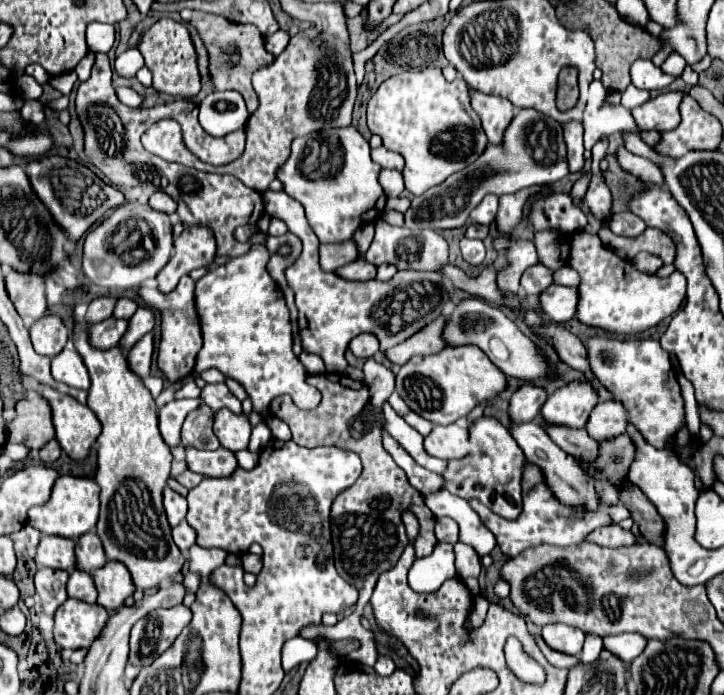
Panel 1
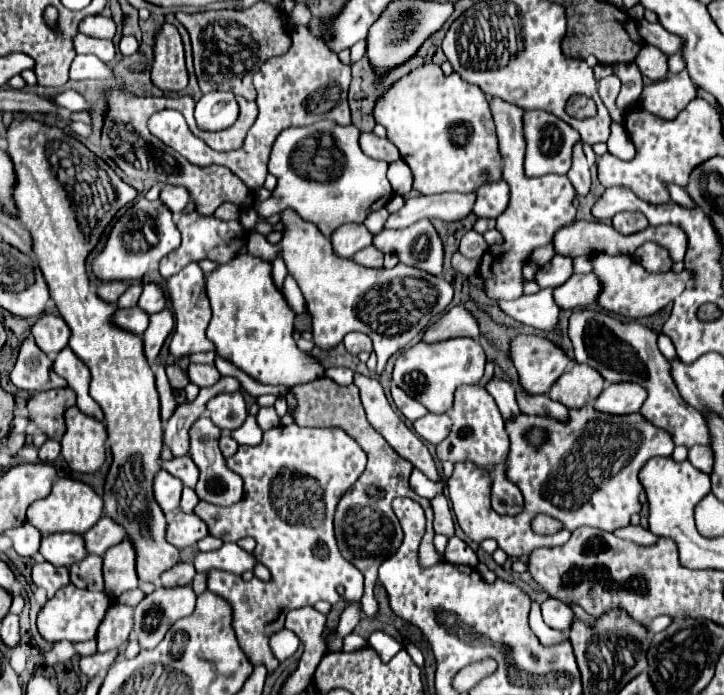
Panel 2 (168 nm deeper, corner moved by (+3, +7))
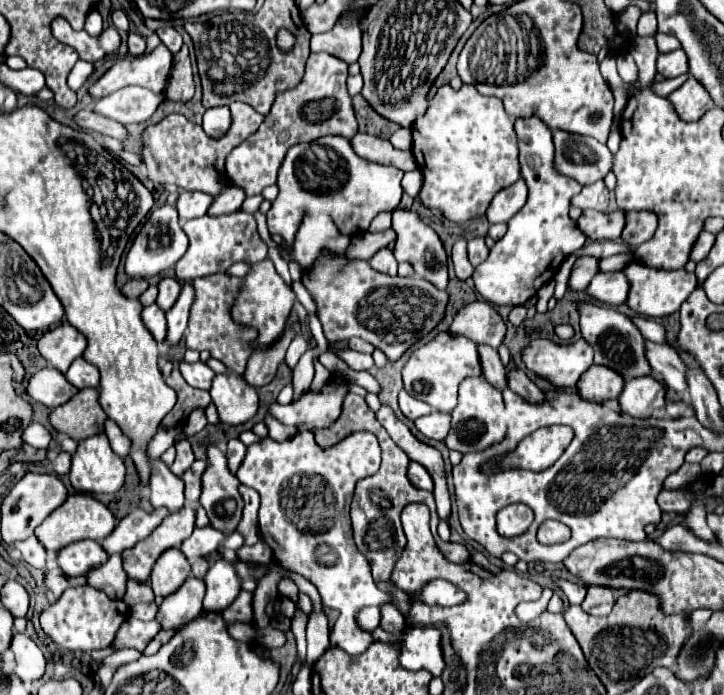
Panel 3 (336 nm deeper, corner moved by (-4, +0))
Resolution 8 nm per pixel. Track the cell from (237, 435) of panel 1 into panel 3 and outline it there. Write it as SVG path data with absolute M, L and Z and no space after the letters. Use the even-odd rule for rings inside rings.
M233 371L215 375L209 393L219 411L221 423L241 425L257 413L257 391Z

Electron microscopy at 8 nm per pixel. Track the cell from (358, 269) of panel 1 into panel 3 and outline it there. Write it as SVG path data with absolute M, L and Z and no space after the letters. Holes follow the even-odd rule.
M379 249L371 259L369 259L369 265L379 271L379 273L387 273L391 277L397 275L397 259L393 257L393 251L391 249Z

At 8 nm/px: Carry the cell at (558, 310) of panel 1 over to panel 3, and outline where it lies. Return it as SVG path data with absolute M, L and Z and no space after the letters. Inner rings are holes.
M613 271L613 273L597 273L587 289L589 295L595 299L607 303L607 305L621 305L627 301L627 291L629 283L623 271Z

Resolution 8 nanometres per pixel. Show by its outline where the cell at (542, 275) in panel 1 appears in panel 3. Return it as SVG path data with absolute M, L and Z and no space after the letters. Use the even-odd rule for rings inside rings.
M587 255L585 257L579 257L577 263L575 263L575 267L573 267L569 287L575 289L575 291L585 289L591 283L591 279L593 279L595 273L599 273L599 259L587 257Z

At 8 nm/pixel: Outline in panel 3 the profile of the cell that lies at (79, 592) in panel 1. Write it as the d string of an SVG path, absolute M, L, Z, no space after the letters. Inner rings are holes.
M111 555L103 567L87 573L87 581L91 587L105 591L111 599L123 599L127 587L127 573L123 569L121 555Z

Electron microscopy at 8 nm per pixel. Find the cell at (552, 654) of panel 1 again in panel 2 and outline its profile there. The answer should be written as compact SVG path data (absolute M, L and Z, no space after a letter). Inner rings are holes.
M536 602L532 604L532 610L530 610L530 628L544 646L556 646L556 644L560 644L560 640L568 640L568 636L564 632L552 630L544 624L542 614L540 614L540 606Z

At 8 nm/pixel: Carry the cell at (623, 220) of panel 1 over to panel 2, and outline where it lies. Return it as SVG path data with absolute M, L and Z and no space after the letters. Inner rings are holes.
M618 212L612 218L612 226L620 234L634 234L638 230L644 230L648 226L648 220L642 216L642 212Z

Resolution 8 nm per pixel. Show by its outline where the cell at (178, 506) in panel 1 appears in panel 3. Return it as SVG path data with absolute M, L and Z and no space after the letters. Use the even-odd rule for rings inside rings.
M151 461L149 475L149 501L153 507L167 507L171 513L185 505L183 481L171 473L171 469L161 461Z

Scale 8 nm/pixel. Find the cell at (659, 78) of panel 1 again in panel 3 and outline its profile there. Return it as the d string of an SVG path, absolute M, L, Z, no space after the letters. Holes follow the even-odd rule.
M677 49L677 51L671 51L671 53L659 55L659 59L657 59L657 71L663 77L679 77L679 75L687 73L689 67L687 67L687 55L685 55L685 51Z

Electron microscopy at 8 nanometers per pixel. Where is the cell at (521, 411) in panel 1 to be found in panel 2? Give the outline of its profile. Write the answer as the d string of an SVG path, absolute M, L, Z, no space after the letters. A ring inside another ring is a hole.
M518 336L512 342L512 362L520 376L520 388L532 396L548 392L570 360L546 338Z

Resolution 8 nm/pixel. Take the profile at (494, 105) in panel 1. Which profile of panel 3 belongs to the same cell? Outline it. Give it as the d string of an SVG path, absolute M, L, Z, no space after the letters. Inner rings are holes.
M535 117L517 119L515 131L519 139L519 163L521 177L529 187L529 199L525 207L515 213L509 221L509 229L503 239L499 239L489 257L475 267L473 281L481 297L495 305L525 305L527 299L535 297L537 291L555 277L563 259L573 255L585 245L585 235L569 219L569 201L577 195L583 185L575 179L559 175L555 169L555 145L551 143L553 131Z

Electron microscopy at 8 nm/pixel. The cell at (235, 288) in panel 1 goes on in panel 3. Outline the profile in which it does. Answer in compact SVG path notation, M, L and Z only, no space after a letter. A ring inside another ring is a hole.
M265 259L263 263L255 263L255 267L251 267L249 275L243 277L243 293L239 295L239 299L233 305L233 319L243 325L257 327L259 339L255 341L255 347L271 345L275 339L281 337L295 301L297 301L297 297L291 289L291 285L287 285L281 279L281 275L275 271L273 263L269 259Z

